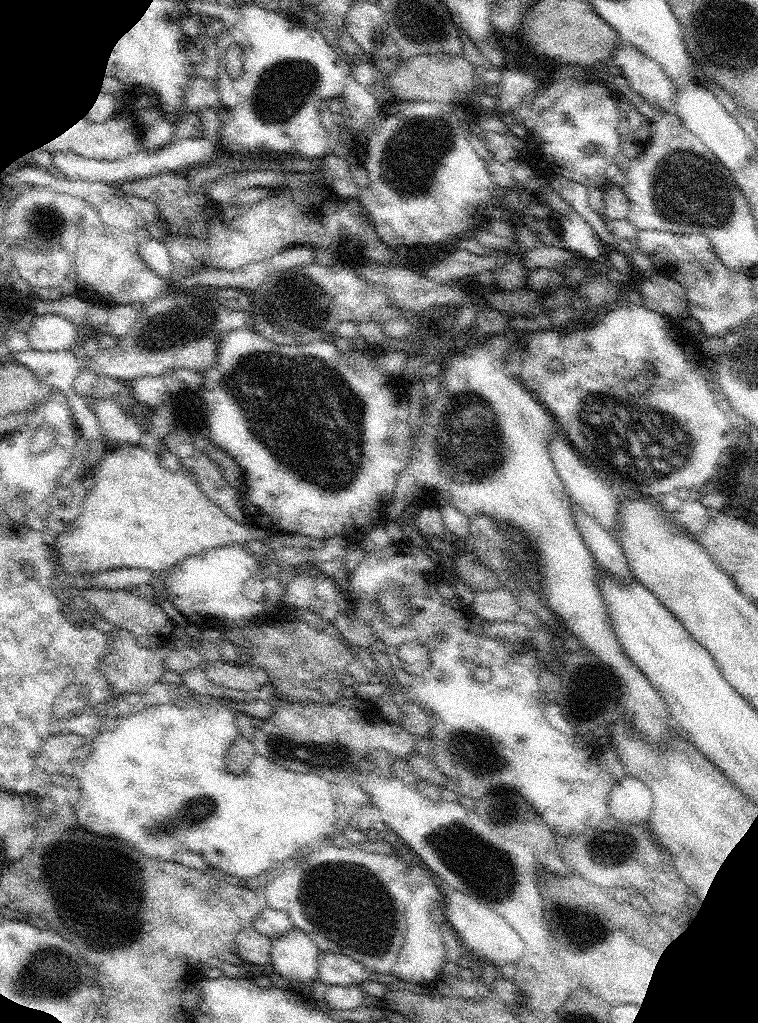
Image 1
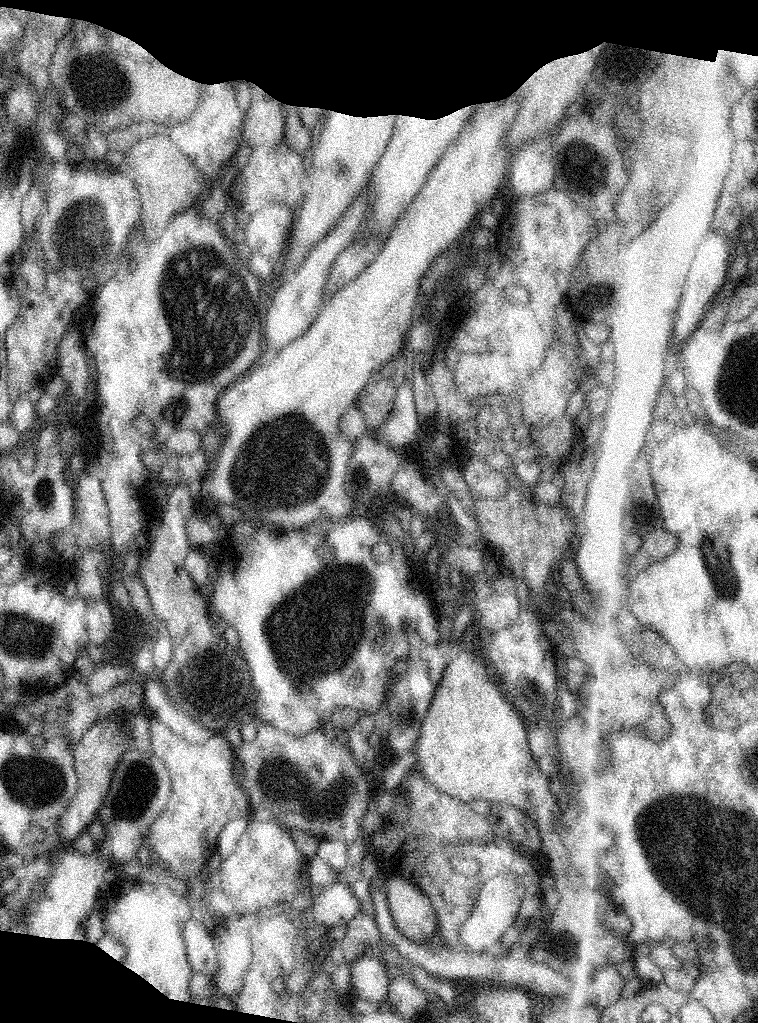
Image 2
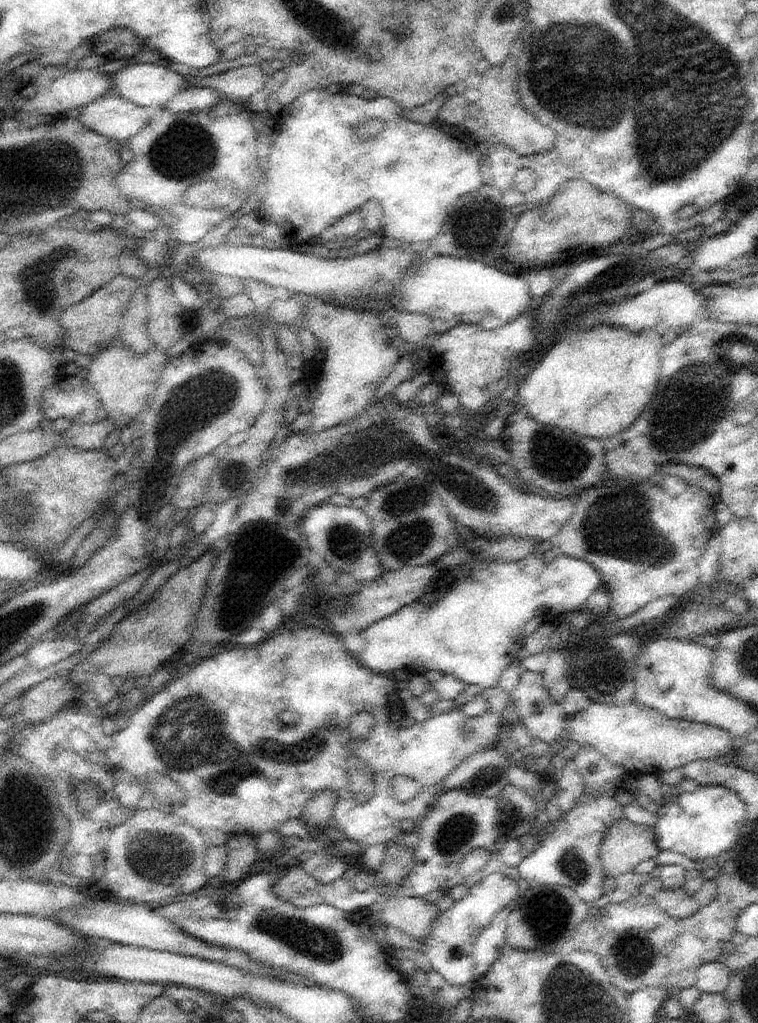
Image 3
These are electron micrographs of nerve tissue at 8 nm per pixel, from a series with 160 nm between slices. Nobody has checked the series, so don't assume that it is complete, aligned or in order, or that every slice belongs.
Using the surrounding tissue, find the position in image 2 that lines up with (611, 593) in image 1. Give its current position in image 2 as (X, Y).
(357, 273)

